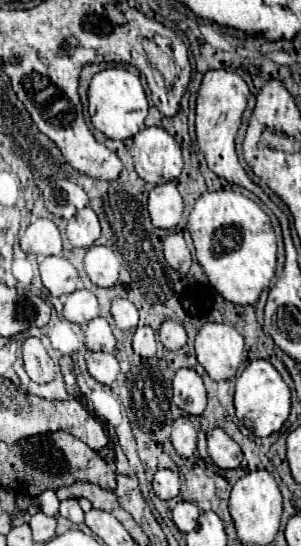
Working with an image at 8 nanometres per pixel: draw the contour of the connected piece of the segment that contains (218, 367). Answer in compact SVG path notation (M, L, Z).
M206 323L196 337L198 363L214 381L226 381L236 375L242 363L244 337L226 323Z

